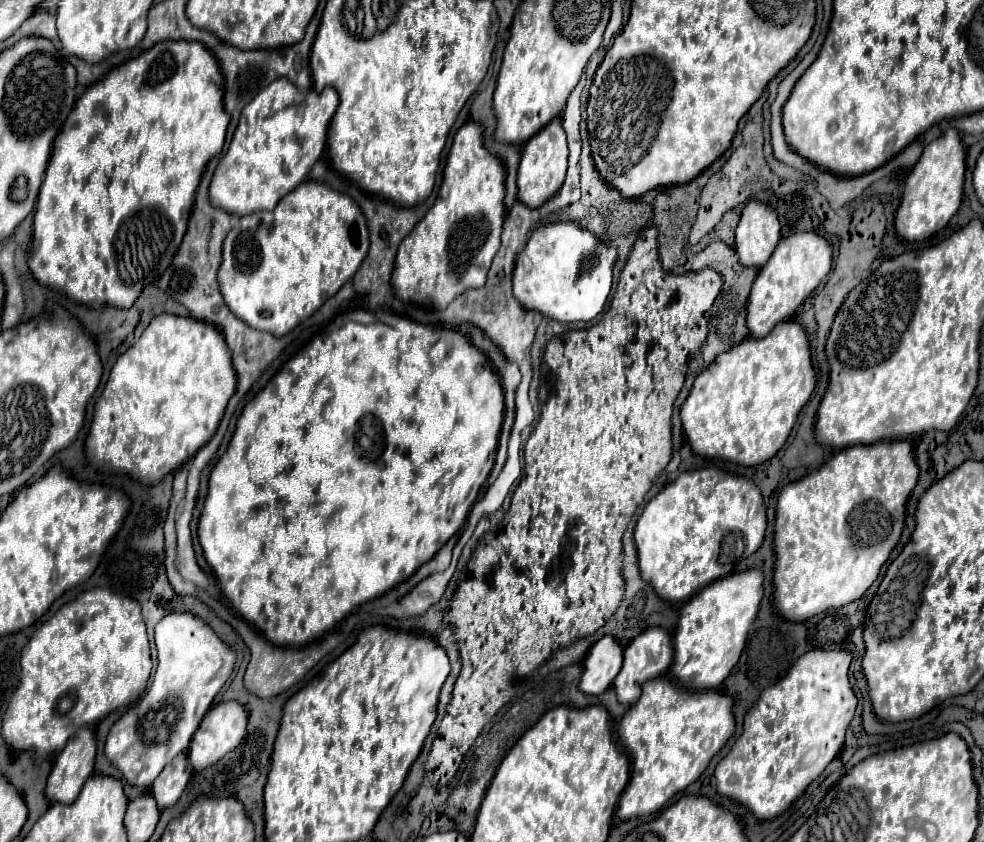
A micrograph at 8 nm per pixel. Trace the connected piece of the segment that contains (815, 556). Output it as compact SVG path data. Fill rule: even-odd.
M882 440L840 450L816 472L782 488L774 524L774 608L792 622L804 622L830 608L858 600L876 580L904 528L906 500L916 486L918 466L906 440Z

